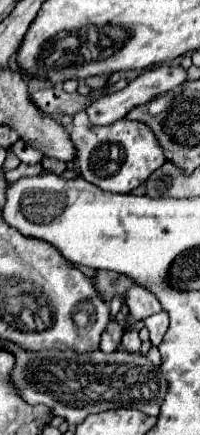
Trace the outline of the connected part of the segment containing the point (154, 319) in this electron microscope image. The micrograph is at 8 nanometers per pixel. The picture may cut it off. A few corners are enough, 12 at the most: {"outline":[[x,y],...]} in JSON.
{"outline":[[168,313],[144,319],[152,345],[160,345],[168,329]]}

